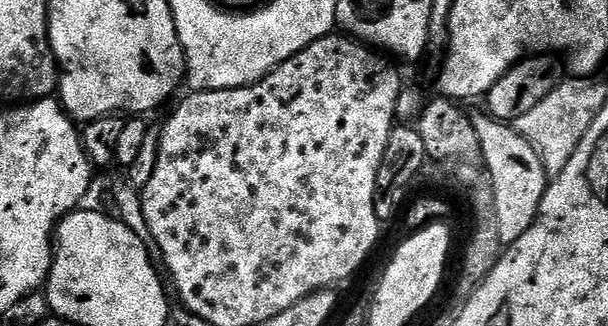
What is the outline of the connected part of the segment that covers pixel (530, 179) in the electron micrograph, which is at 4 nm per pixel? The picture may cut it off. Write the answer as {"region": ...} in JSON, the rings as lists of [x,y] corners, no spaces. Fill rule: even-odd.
{"region":[[[484,110],[469,112],[471,125],[479,136],[481,158],[491,179],[489,186],[495,199],[495,213],[499,222],[499,237],[502,246],[513,245],[516,239],[525,235],[537,220],[538,208],[548,189],[549,176],[539,159],[538,153],[510,124],[494,120]]]}

